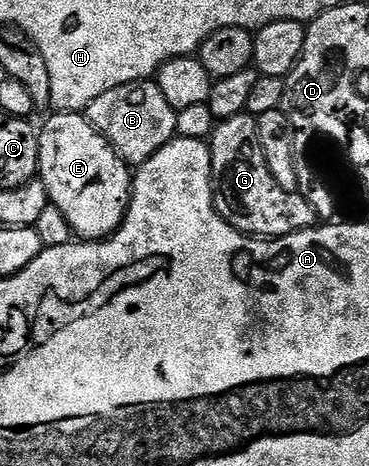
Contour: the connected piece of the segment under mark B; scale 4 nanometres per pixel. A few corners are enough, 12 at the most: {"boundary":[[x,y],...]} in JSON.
{"boundary":[[158,82],[117,85],[86,117],[138,169],[176,138]]}

